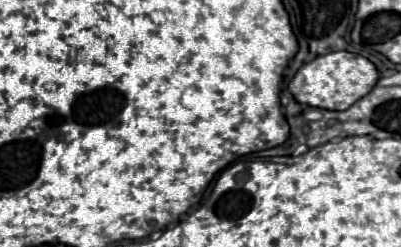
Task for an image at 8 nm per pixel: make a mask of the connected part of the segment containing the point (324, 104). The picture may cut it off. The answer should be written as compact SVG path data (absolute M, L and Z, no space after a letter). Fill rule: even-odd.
M330 52L324 56L316 56L312 62L304 64L288 84L288 90L300 104L324 110L348 110L354 102L366 96L376 86L376 82L378 70L364 56L350 52Z

